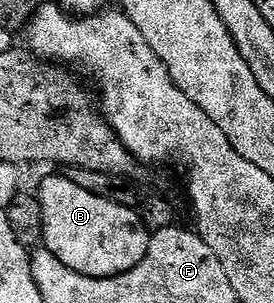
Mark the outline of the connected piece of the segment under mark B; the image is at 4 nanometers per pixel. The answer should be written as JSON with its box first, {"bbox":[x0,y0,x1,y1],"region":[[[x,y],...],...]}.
{"bbox":[37,175,151,280],"region":[[[69,175],[48,177],[42,184],[42,192],[37,193],[37,198],[42,204],[44,214],[42,231],[44,247],[52,254],[56,254],[56,258],[60,258],[64,266],[85,276],[103,280],[109,276],[131,272],[146,256],[151,233],[142,225],[142,217],[135,209],[125,208],[108,198],[84,190]]]}

